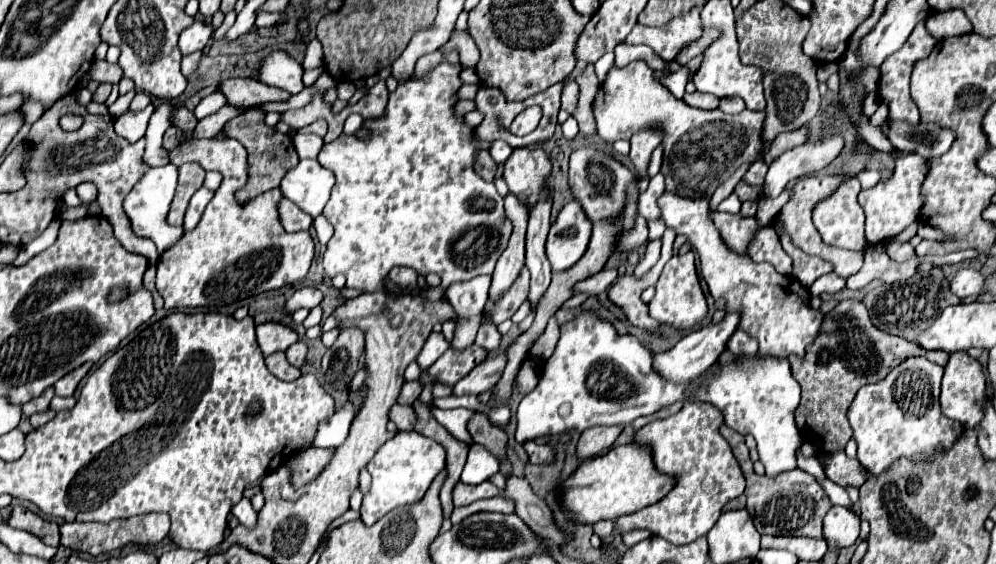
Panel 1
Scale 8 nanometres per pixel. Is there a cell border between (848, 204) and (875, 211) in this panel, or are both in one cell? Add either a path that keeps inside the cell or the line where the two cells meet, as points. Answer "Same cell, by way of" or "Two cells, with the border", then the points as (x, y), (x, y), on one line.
Two cells, with the border (861, 188), (858, 195), (858, 203), (862, 206), (865, 213), (864, 235), (869, 244), (887, 242), (888, 239), (898, 236), (912, 223), (919, 222)

